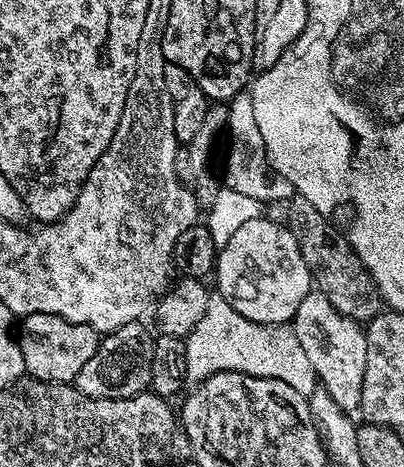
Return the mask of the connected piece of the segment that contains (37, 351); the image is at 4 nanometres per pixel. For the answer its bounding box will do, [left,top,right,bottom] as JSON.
[19,314,102,384]

